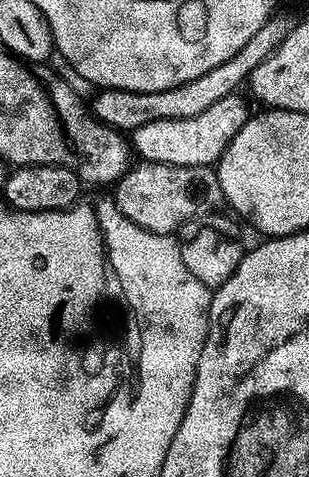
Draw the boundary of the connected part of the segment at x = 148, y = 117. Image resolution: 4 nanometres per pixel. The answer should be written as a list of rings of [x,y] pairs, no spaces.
[[[270,18],[263,26],[259,26],[259,31],[244,44],[239,54],[227,58],[220,66],[215,66],[215,70],[207,70],[207,74],[199,74],[199,78],[191,78],[191,82],[183,82],[183,86],[175,86],[171,90],[155,90],[154,92],[136,92],[135,90],[119,90],[118,88],[102,88],[92,97],[91,115],[98,124],[105,125],[106,128],[114,128],[116,132],[131,134],[139,126],[147,126],[147,122],[159,122],[160,120],[182,120],[183,118],[195,118],[195,114],[203,114],[215,102],[220,102],[222,98],[234,95],[238,91],[237,87],[244,85],[248,81],[249,75],[273,53],[276,48],[285,40],[285,35],[289,33],[290,21]]]

